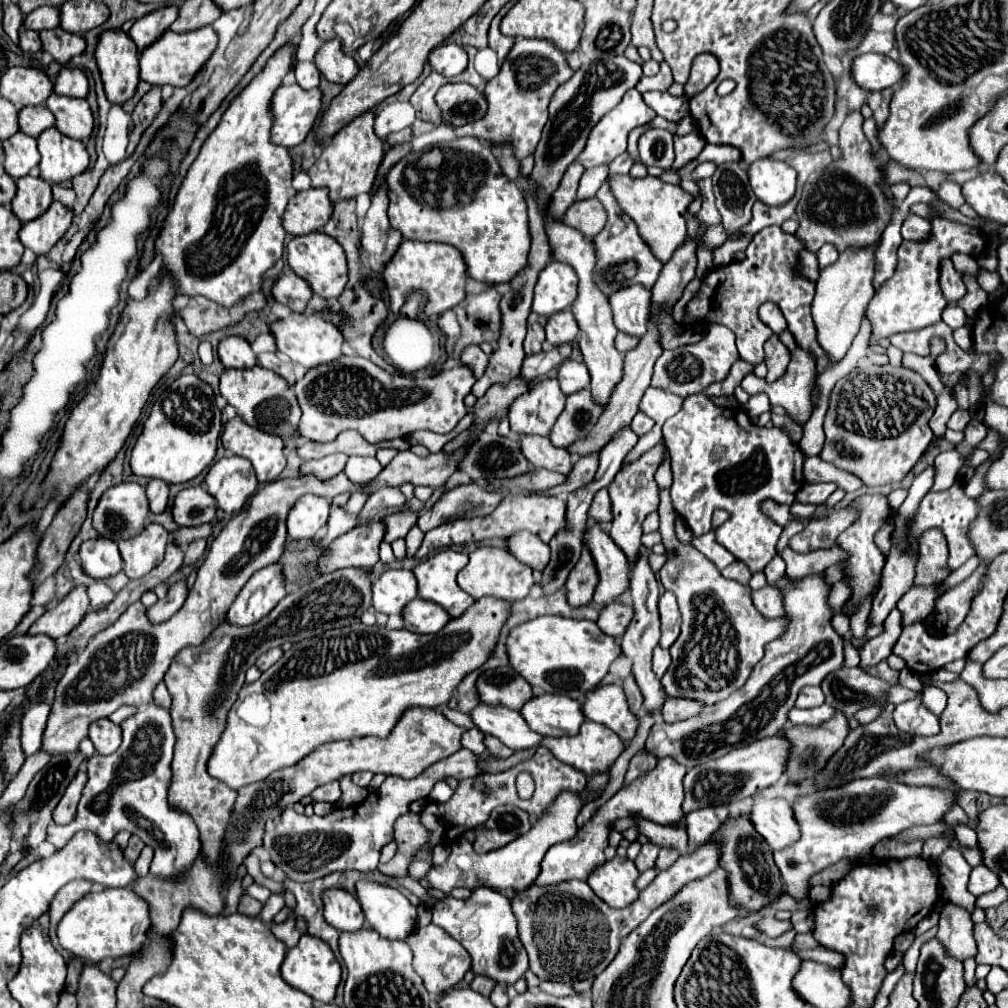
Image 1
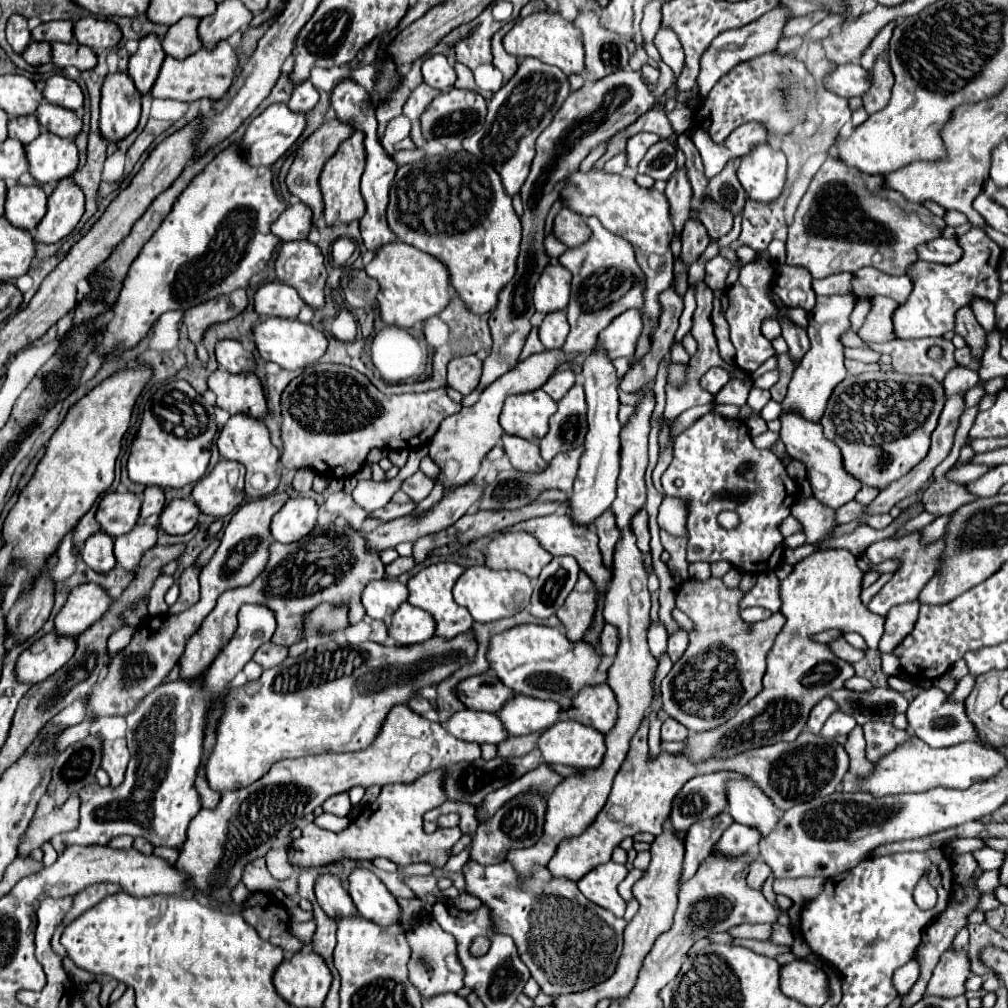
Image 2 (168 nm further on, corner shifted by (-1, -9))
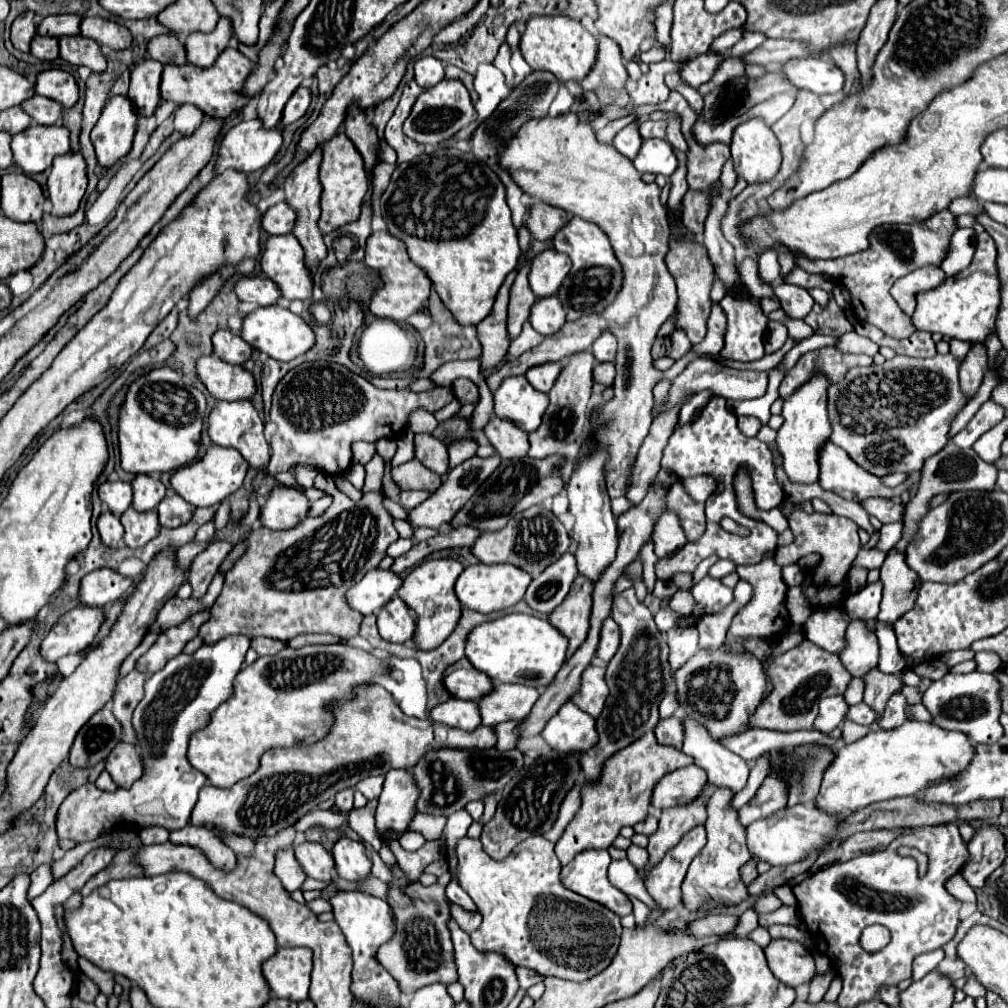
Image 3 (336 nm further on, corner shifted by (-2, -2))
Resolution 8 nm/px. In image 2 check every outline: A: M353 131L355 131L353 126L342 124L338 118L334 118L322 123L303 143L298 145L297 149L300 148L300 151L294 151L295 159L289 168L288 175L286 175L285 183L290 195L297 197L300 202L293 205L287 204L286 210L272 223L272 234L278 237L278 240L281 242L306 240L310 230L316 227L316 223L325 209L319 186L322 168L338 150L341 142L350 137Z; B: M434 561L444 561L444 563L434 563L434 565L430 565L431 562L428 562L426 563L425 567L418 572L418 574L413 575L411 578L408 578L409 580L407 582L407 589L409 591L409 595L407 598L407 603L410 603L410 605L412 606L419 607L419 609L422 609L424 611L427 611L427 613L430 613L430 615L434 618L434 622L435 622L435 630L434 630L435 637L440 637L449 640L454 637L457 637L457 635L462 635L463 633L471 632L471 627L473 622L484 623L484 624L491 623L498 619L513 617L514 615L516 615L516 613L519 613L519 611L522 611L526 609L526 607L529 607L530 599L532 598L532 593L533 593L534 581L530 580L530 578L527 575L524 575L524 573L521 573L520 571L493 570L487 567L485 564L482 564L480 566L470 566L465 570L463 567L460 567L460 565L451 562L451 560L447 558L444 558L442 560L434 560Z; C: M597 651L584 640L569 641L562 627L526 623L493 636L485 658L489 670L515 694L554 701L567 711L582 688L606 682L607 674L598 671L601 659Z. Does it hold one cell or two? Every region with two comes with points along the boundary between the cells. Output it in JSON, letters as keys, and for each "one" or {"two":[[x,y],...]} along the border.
{"A":{"two":[[300,203],[310,210],[313,226]]},"B":{"two":[[464,569],[452,587],[452,597],[455,602],[460,604],[469,613],[473,621]]},"C":"one"}

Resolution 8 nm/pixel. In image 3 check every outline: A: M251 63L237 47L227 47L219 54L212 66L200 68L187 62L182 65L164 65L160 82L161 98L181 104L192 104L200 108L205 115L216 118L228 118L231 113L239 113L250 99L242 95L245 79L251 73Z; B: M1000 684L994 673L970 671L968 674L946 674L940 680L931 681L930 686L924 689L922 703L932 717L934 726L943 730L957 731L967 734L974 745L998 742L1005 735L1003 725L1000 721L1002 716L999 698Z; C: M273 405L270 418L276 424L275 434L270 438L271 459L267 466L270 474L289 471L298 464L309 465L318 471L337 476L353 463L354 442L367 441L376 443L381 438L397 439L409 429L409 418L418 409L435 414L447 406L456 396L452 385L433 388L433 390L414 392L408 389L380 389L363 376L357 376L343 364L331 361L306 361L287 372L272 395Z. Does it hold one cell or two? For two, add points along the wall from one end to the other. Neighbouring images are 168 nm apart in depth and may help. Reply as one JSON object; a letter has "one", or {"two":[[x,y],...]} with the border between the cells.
{"A":"one","B":"one","C":"one"}

